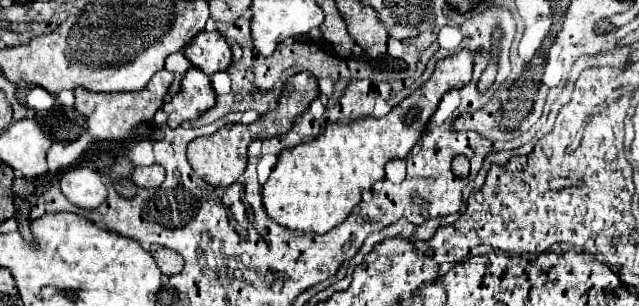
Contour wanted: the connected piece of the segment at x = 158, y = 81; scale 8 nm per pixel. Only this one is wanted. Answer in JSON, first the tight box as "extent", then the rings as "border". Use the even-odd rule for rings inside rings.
{"extent":[76,69,174,141],"border":[[[166,69],[158,71],[158,75],[154,75],[154,79],[150,79],[150,83],[142,89],[142,91],[130,91],[130,93],[92,93],[86,91],[82,87],[78,87],[76,93],[76,111],[80,111],[86,117],[86,125],[88,125],[88,133],[94,139],[102,139],[102,141],[124,141],[132,135],[132,131],[144,123],[144,121],[152,121],[154,113],[164,105],[164,99],[168,95],[168,87],[172,83],[174,75]]]}

